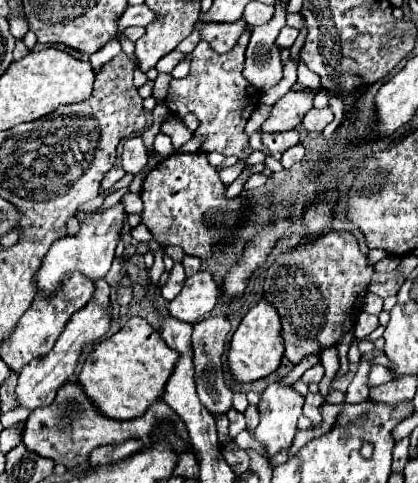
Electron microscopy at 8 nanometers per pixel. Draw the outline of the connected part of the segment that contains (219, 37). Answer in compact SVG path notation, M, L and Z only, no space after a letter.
M240 18L232 24L196 24L196 30L200 32L200 38L210 42L218 54L226 54L236 46L238 38L250 30L250 26L246 26L246 22Z

